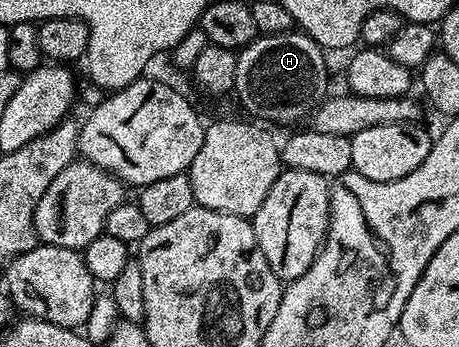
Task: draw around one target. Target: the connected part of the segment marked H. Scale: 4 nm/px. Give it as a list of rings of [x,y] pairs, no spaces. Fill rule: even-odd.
[[[302,30],[260,35],[246,48],[238,49],[234,99],[239,99],[248,117],[268,125],[306,121],[328,91],[323,56],[324,49]]]

